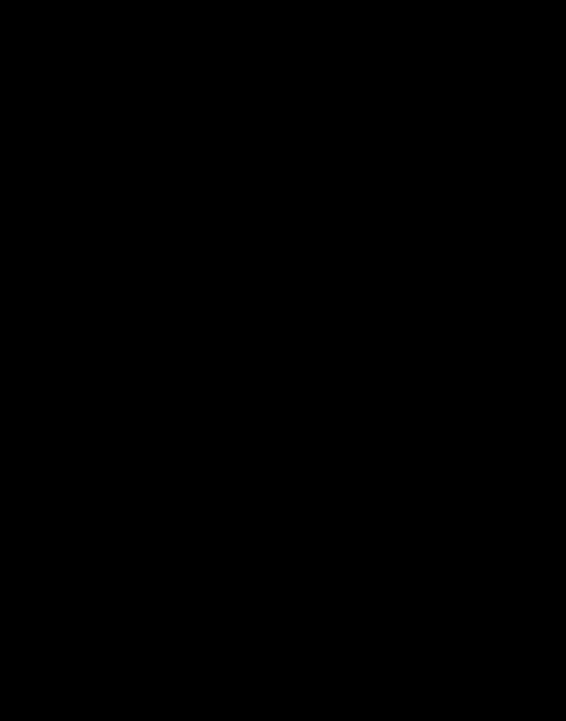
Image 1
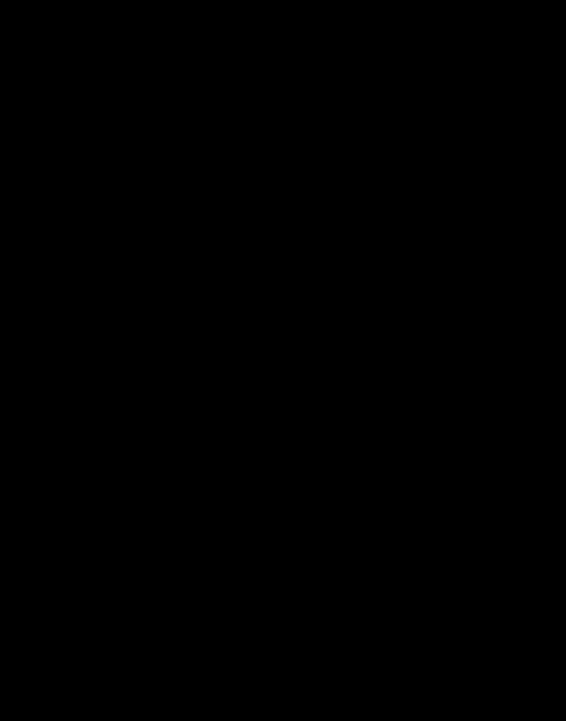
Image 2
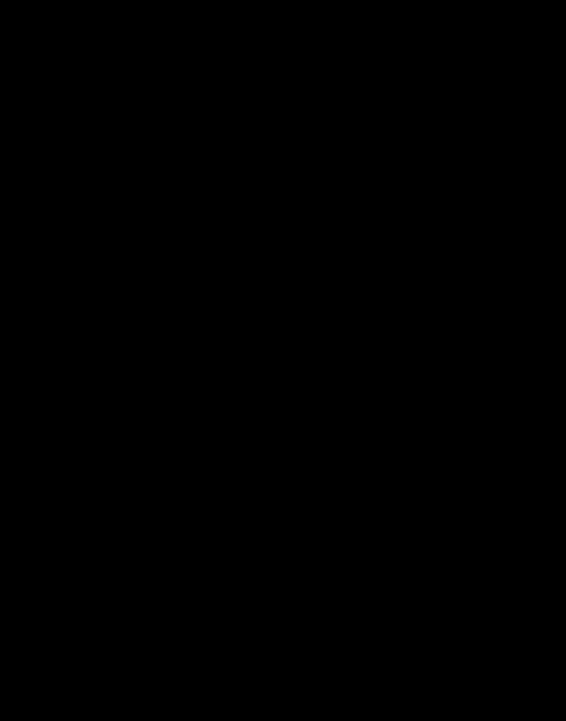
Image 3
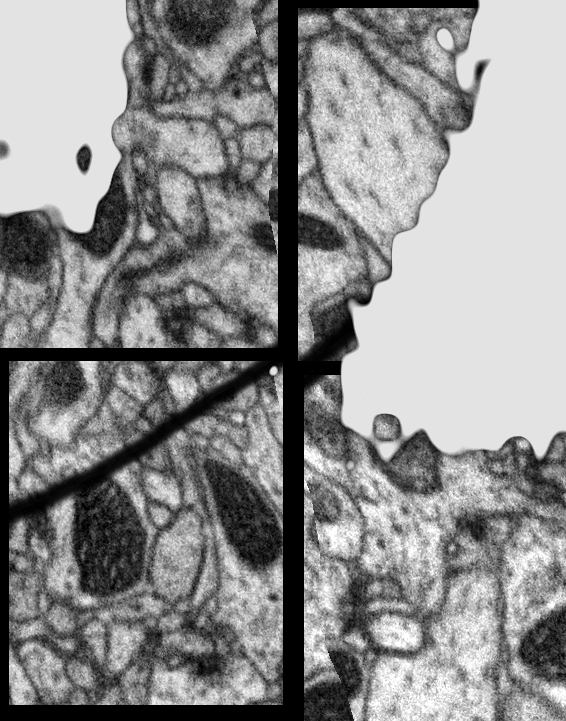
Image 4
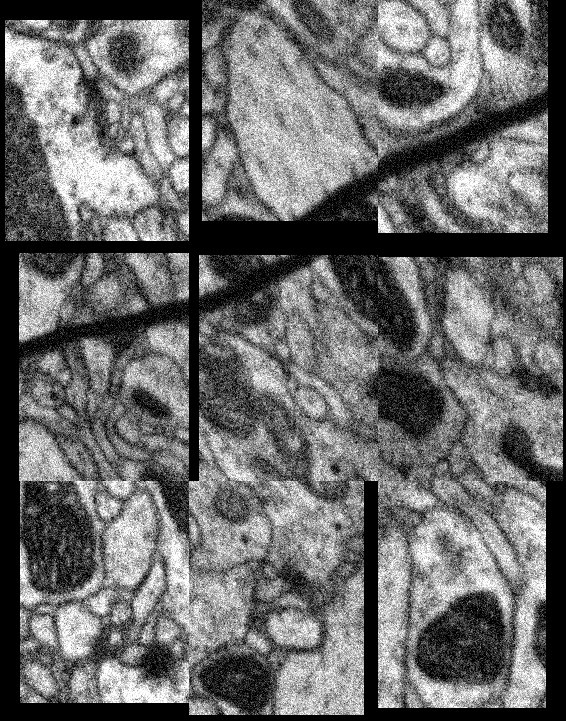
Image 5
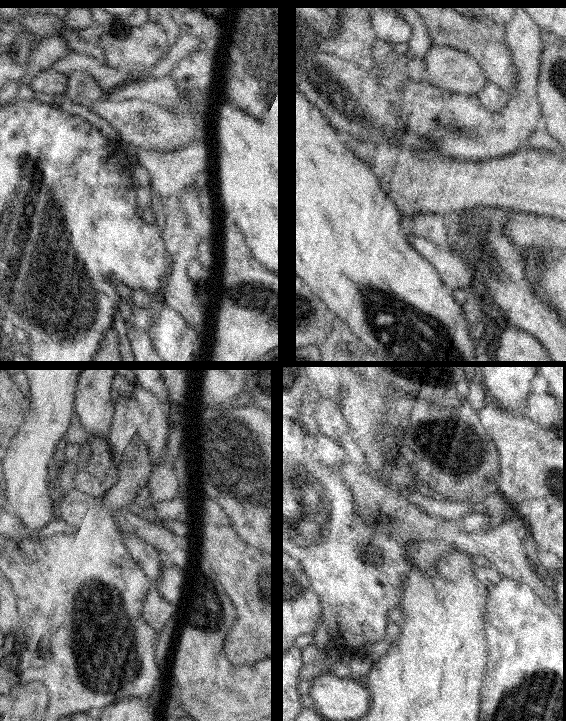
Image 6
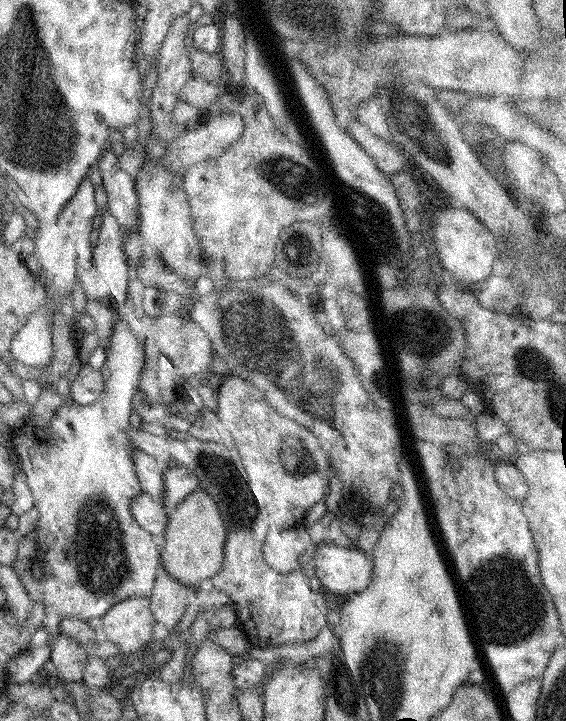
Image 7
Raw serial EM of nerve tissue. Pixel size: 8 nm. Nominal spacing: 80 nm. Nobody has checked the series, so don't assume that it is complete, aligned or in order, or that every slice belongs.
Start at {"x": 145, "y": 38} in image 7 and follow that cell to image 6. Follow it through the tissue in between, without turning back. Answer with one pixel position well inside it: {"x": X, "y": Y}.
{"x": 171, "y": 171}

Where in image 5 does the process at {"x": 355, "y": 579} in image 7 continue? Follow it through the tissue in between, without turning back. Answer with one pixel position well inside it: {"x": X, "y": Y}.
{"x": 293, "y": 628}

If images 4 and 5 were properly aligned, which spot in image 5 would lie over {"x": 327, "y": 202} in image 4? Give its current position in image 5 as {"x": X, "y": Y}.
{"x": 253, "y": 200}

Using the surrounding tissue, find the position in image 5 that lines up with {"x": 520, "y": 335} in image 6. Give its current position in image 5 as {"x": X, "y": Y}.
{"x": 458, "y": 271}

